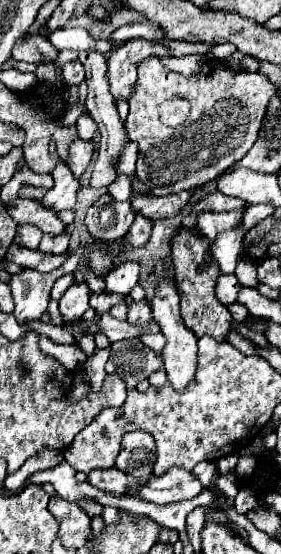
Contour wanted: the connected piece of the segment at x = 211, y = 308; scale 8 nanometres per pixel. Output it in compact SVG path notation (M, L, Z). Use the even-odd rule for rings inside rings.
M181 228L177 232L177 236L171 240L171 248L173 248L177 288L179 288L179 294L181 294L181 316L183 316L185 326L197 338L207 334L207 336L217 338L217 342L225 342L227 334L231 332L231 312L221 302L217 302L217 298L215 298L215 284L217 284L219 270L217 270L215 264L209 264L203 270L199 270L201 264L207 260L209 240L207 238L197 238L191 232L187 232L185 228Z

